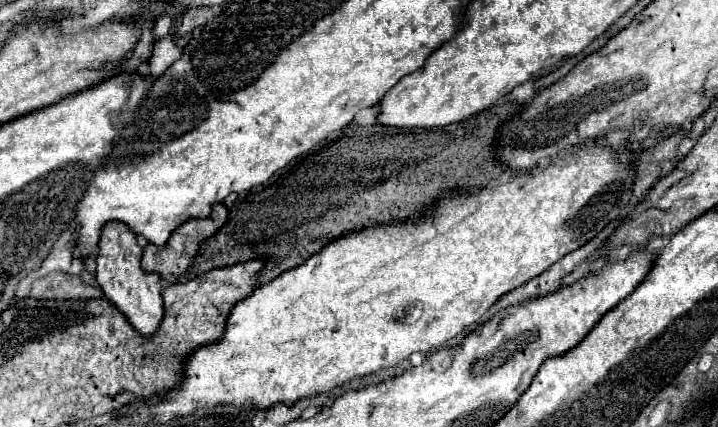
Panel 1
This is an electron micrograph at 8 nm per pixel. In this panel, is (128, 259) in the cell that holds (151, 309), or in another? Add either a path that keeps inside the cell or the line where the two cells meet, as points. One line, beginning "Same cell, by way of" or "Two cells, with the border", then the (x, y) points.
Same cell, by way of (142, 282)

